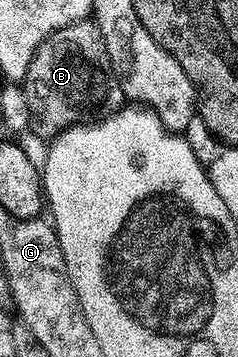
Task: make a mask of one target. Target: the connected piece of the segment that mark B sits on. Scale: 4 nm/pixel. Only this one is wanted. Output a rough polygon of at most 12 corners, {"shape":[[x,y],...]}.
{"shape":[[90,17],[28,65],[30,131],[45,141],[124,103]]}

